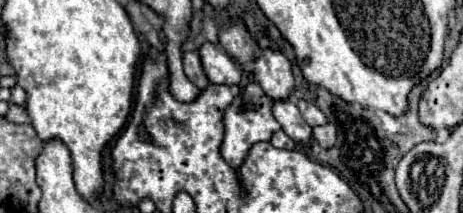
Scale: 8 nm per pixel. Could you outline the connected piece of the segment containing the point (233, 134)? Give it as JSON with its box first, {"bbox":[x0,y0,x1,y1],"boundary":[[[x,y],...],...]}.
{"bbox":[222,81,280,169],"boundary":[[[256,81],[248,83],[246,89],[244,89],[244,93],[238,95],[232,101],[232,105],[226,109],[226,113],[224,113],[224,125],[226,125],[226,133],[224,133],[224,143],[222,143],[222,157],[234,169],[240,167],[240,161],[246,157],[248,149],[254,143],[258,143],[258,141],[270,141],[272,133],[276,133],[280,129],[280,123],[274,119],[274,113],[272,113],[272,101],[268,99],[268,95],[260,89],[260,85]]]}

